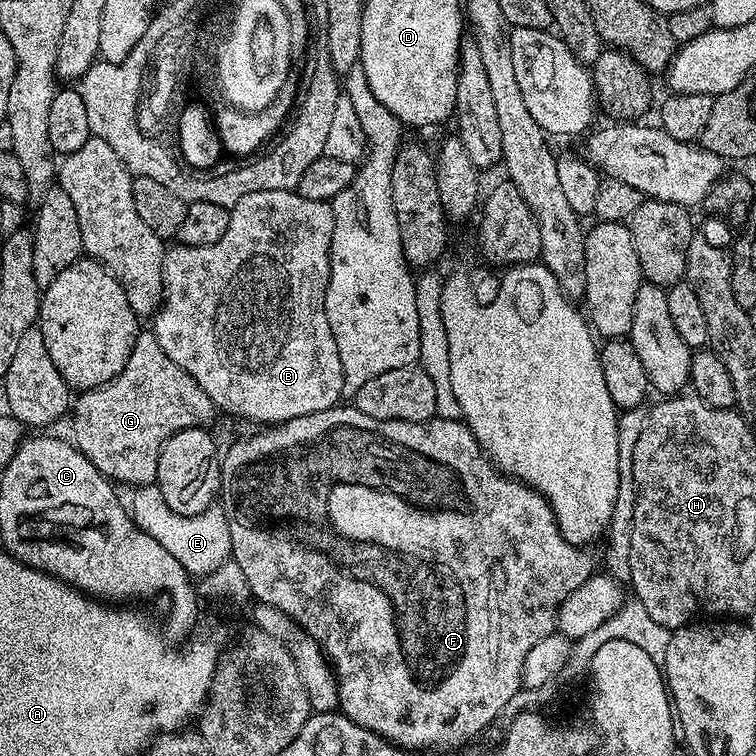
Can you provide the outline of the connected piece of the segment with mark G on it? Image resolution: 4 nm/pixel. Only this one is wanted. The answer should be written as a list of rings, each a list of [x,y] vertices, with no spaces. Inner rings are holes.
[[[145,330],[137,335],[126,366],[110,383],[75,397],[70,420],[72,416],[76,447],[101,474],[117,485],[143,486],[156,483],[160,447],[182,430],[208,426],[217,412],[206,390],[162,350],[155,332]]]

